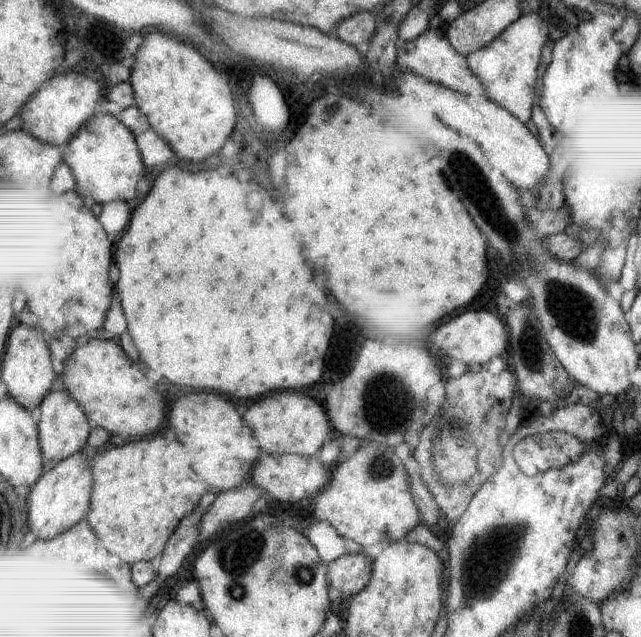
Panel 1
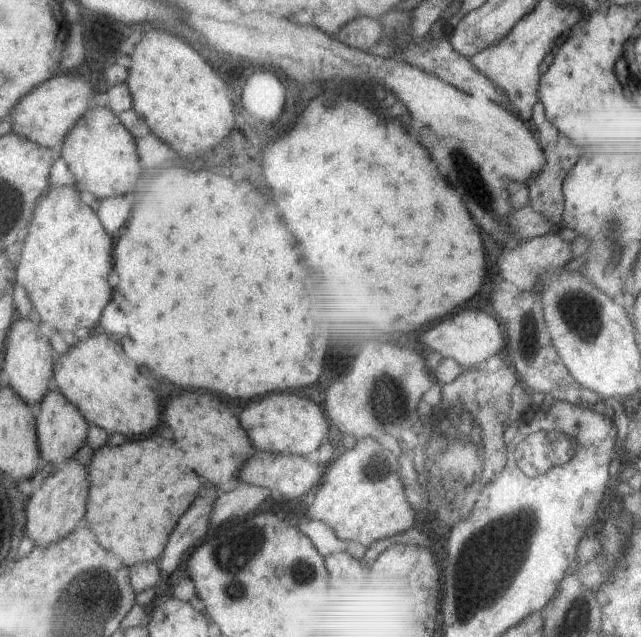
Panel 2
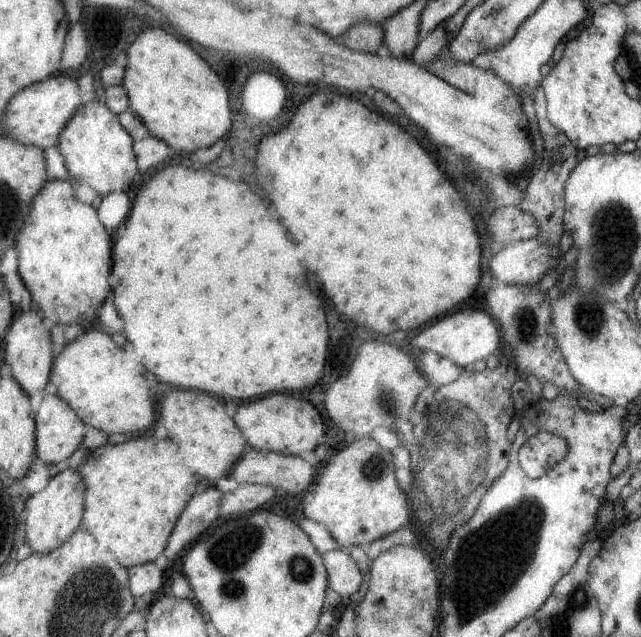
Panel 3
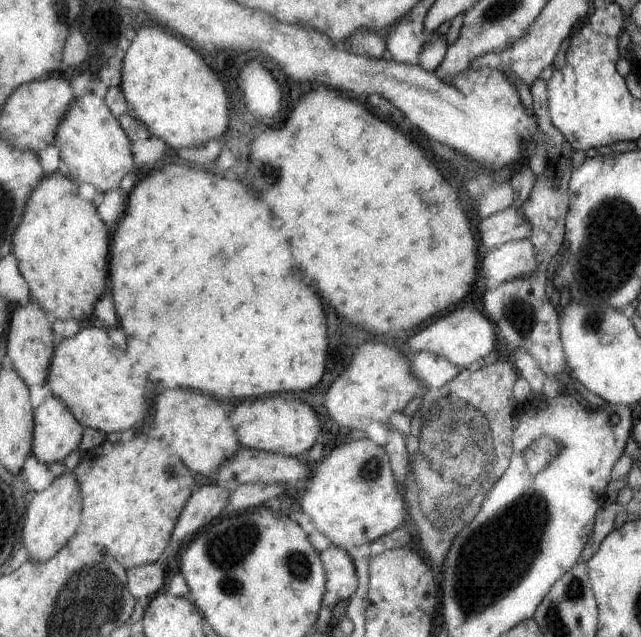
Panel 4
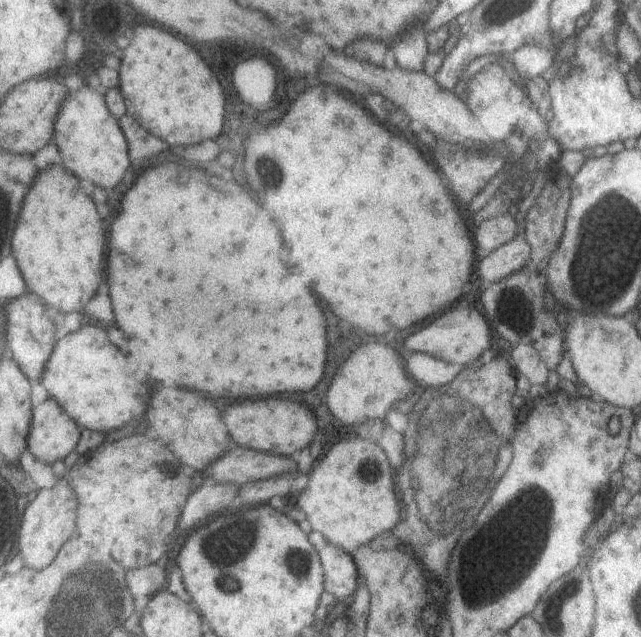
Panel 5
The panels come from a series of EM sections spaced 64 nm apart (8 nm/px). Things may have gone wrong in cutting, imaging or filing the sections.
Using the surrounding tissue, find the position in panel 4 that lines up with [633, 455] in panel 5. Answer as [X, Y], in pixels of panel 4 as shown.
[633, 455]

